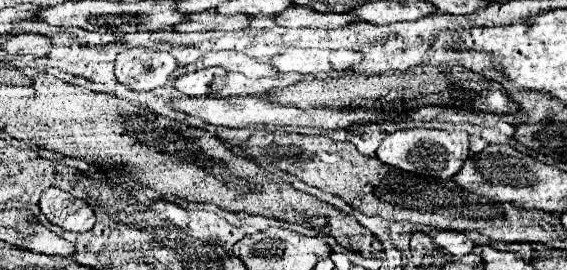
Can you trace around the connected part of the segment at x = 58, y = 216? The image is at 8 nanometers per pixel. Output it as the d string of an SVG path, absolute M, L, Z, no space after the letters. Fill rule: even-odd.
M49 187L43 191L39 199L39 209L49 223L65 231L79 233L89 231L95 225L93 209L83 199L77 199L59 187Z

